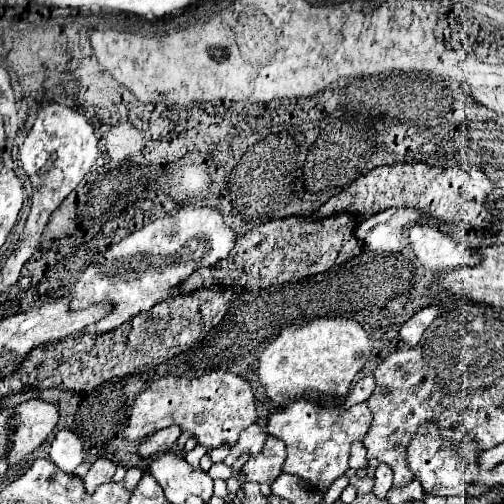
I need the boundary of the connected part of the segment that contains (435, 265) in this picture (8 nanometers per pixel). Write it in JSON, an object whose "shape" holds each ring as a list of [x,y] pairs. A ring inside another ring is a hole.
{"shape":[[[411,226],[405,230],[415,258],[433,272],[477,264],[477,256],[467,242],[459,242],[431,226]]]}

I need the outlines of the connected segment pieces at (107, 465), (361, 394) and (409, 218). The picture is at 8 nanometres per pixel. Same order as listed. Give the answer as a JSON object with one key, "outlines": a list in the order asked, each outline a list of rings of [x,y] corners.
{"outlines":[[[[99,458],[99,460],[89,468],[89,472],[87,472],[85,478],[83,478],[87,494],[93,494],[101,484],[111,482],[113,474],[115,474],[115,464],[113,464],[111,460]]],[[[365,376],[365,378],[357,380],[357,384],[353,386],[353,390],[351,390],[349,396],[345,398],[343,408],[349,410],[349,408],[353,408],[355,404],[367,402],[369,396],[371,396],[371,392],[373,392],[373,388],[375,388],[375,380],[373,380],[373,376]]],[[[385,210],[361,220],[353,234],[361,242],[361,250],[367,252],[399,252],[407,246],[403,228],[411,226],[419,218],[429,218],[417,210]]]]}

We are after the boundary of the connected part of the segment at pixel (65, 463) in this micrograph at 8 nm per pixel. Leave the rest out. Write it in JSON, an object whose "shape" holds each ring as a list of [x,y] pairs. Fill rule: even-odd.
{"shape":[[[59,430],[49,446],[49,460],[63,472],[73,470],[83,462],[83,442],[71,430]]]}

